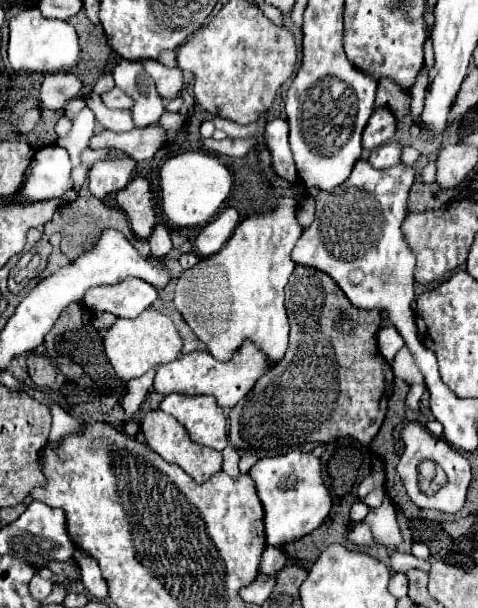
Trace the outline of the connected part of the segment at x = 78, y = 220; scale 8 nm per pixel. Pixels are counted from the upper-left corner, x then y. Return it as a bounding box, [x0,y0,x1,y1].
[45,200,149,258]

